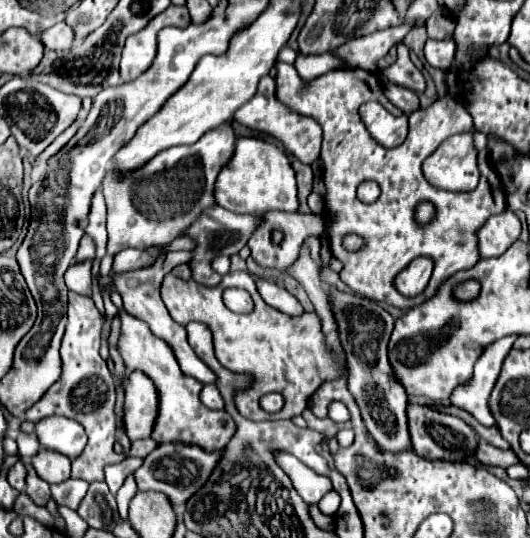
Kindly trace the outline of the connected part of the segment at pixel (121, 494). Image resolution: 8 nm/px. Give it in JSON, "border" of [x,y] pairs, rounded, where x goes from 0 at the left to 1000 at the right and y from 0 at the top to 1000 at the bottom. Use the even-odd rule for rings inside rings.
{"border":[[[245,881],[238,888],[232,903],[226,907],[219,920],[223,954],[226,955],[226,968],[242,965],[243,933],[253,924],[258,913],[260,907],[253,885],[251,881]]]}

